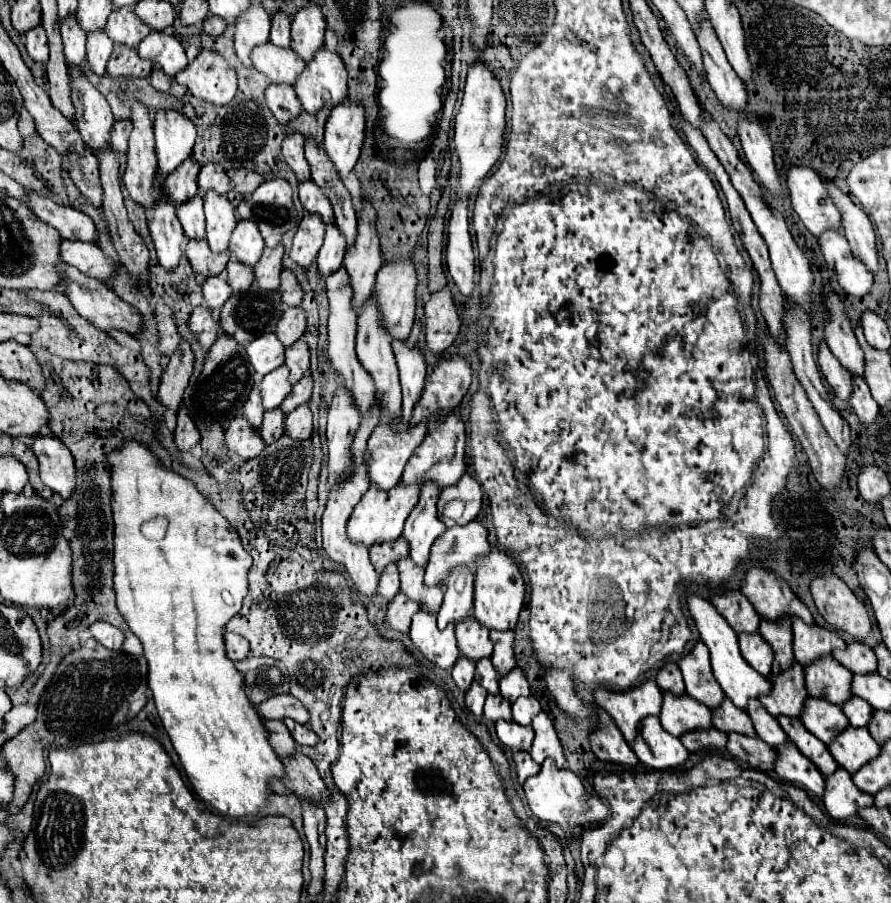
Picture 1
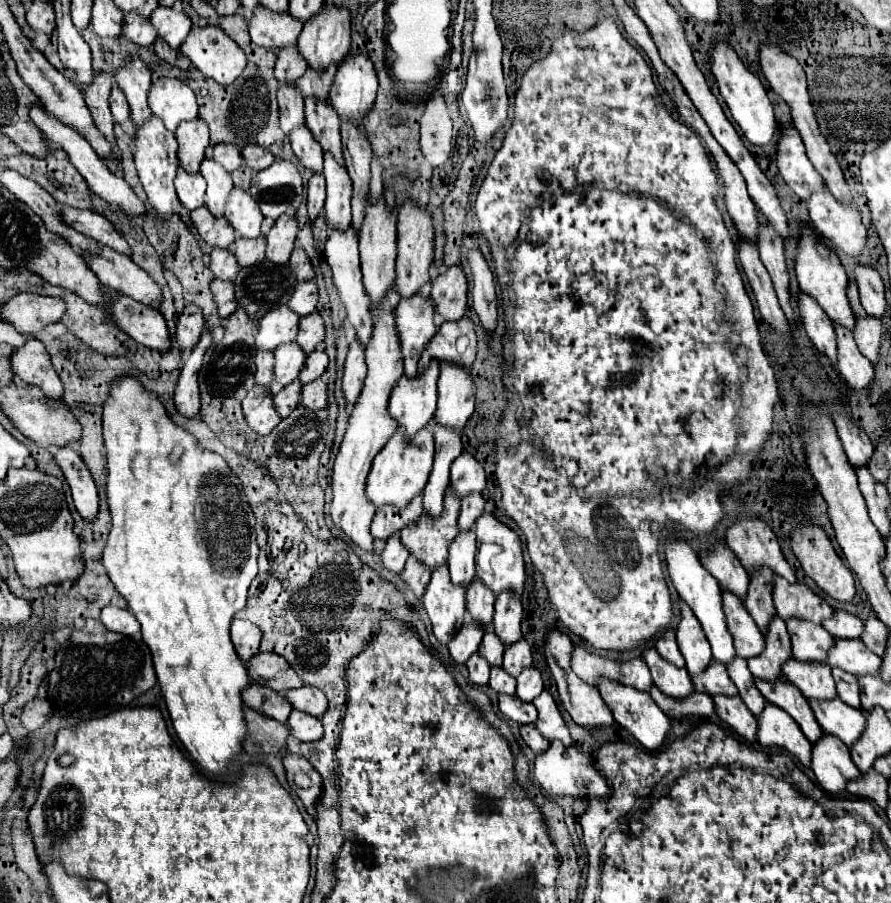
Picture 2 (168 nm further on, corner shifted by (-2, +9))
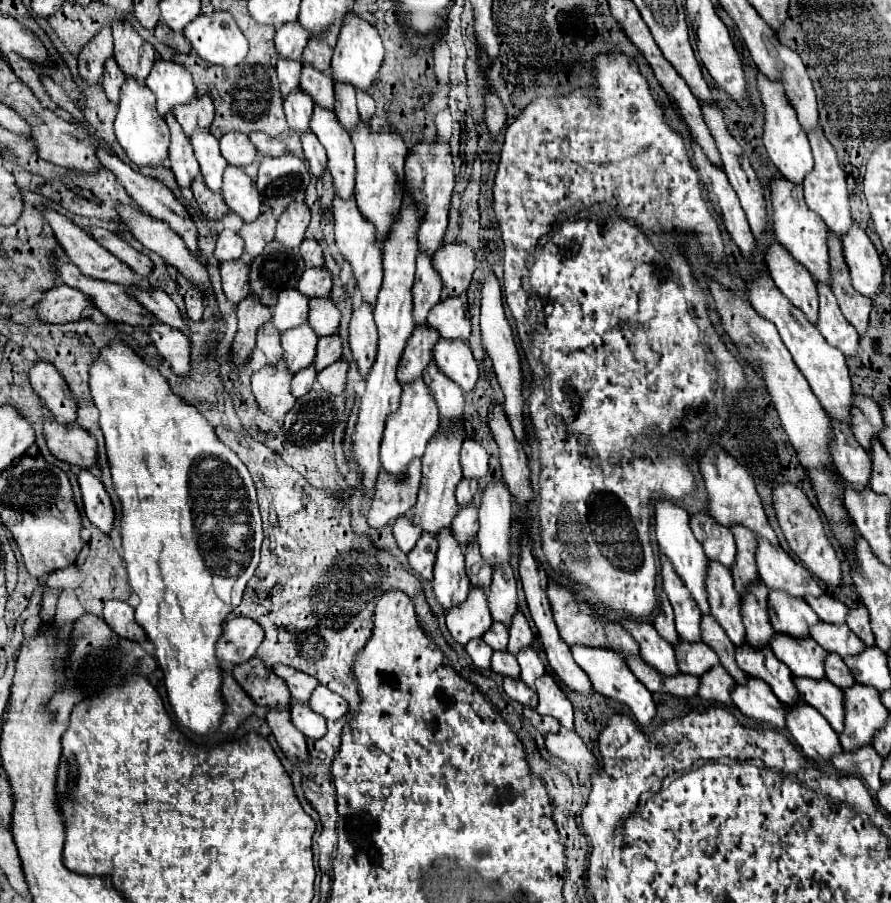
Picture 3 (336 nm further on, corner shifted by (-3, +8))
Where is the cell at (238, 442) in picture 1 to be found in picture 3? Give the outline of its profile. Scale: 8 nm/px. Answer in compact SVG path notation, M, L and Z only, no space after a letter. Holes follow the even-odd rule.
M284 361L274 365L264 365L252 375L252 391L260 409L274 417L282 419L296 403L296 397L290 391L290 369Z

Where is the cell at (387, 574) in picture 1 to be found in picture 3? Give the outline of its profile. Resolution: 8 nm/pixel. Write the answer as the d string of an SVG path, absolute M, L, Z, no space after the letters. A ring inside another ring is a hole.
M402 517L402 519L396 519L394 521L394 537L396 537L396 543L398 547L408 553L412 551L412 547L416 545L418 537L422 535L422 531L418 531L418 527L414 527L414 523L410 523L410 517Z

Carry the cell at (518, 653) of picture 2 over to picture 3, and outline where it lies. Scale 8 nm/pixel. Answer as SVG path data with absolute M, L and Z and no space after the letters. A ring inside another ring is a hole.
M518 611L518 615L514 615L512 623L510 623L510 643L508 643L508 651L512 655L516 655L524 645L532 643L532 631L530 625L526 621L526 617Z

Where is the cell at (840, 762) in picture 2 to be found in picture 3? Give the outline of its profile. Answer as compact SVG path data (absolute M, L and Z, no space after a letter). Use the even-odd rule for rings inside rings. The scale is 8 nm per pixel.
M798 701L798 707L786 707L786 729L796 739L802 753L818 763L842 751L834 729L808 703Z

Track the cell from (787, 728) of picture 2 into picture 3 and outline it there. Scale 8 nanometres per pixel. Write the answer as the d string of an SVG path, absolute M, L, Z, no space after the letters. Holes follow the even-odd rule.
M746 677L746 687L734 685L734 691L730 693L734 705L750 717L756 725L762 727L786 727L784 719L784 707L778 703L778 697L762 683L762 679L750 679Z

